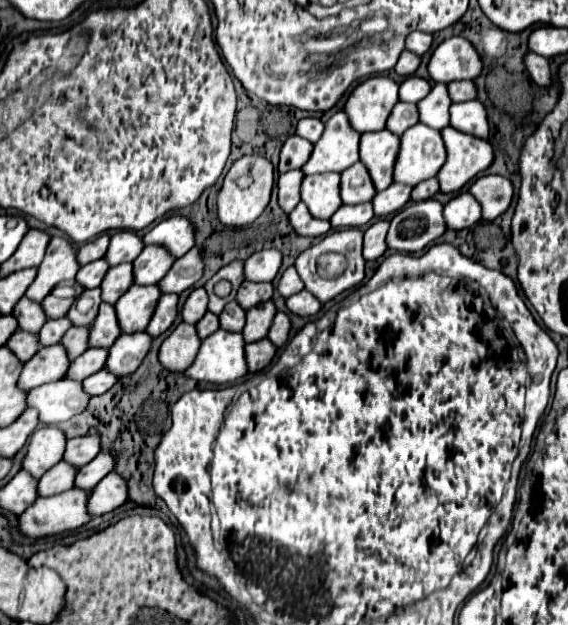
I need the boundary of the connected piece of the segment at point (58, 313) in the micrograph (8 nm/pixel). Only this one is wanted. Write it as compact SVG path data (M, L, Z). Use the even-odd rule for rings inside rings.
M55 290L41 302L43 310L47 314L47 318L61 318L67 314L67 310L75 304L75 296L73 298L61 298L55 294Z

